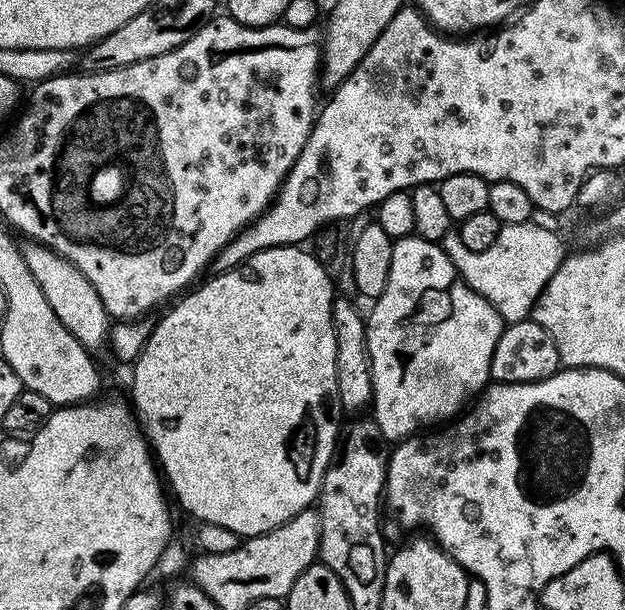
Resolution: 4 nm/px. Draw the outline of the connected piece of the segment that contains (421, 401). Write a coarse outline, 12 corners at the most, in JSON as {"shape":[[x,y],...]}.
{"shape":[[395,239],[365,321],[403,441],[491,379],[506,324],[439,243]]}

